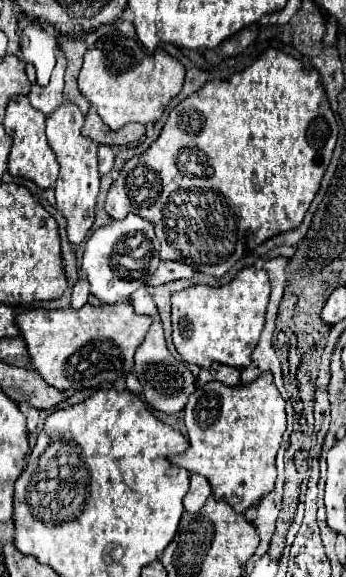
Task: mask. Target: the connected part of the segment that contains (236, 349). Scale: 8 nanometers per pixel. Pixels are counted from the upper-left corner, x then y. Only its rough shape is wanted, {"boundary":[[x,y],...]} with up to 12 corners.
{"boundary":[[269,276],[171,296],[173,344],[189,364],[249,366]]}

